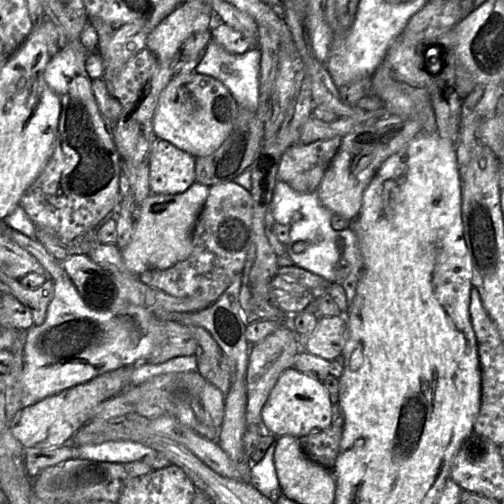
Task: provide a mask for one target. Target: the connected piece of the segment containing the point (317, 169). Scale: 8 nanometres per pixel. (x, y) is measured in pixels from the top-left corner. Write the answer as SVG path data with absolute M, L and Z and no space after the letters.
M336 136L310 144L292 145L281 159L278 180L301 194L317 192L342 140Z

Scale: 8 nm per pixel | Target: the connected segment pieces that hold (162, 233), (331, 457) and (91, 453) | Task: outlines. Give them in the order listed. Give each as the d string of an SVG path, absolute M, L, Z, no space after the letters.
M195 182L181 194L150 194L138 208L129 244L121 250L127 269L140 276L150 269L168 269L187 259L192 252L192 233L208 198L209 186Z
M330 425L299 438L304 454L312 461L333 470L340 450L342 428Z
M126 440L107 441L97 445L75 446L75 448L78 450L78 459L108 463L138 461L155 452L148 446Z

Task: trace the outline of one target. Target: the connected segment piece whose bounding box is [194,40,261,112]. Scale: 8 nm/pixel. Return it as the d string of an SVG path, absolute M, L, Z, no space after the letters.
M212 40L207 44L204 56L194 71L222 82L239 107L254 112L259 104L260 63L261 52L258 48L243 54L233 54Z

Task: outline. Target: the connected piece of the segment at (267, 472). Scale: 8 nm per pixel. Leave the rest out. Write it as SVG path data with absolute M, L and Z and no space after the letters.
M276 437L277 440L275 440L271 445L270 447L268 448L265 456L257 463L252 463L251 465L251 470L250 470L250 483L263 495L265 496L266 498L270 499L271 501L273 502L276 502L281 496L284 496L283 493L282 493L282 490L281 490L281 487L280 487L280 484L279 484L279 481L278 481L278 477L277 477L277 474L276 474L276 469L275 469L275 463L274 463L274 453L275 453L275 450L276 450L276 445L277 445L277 441L278 441L278 438L280 437Z

